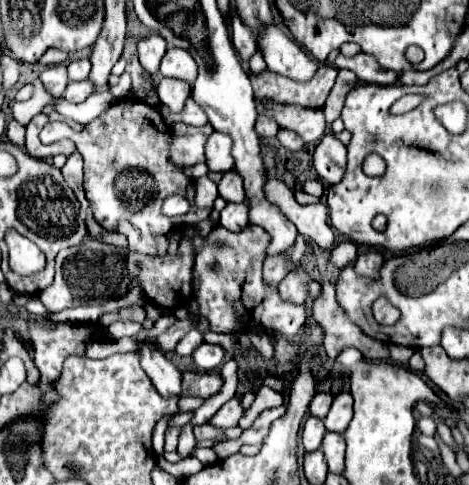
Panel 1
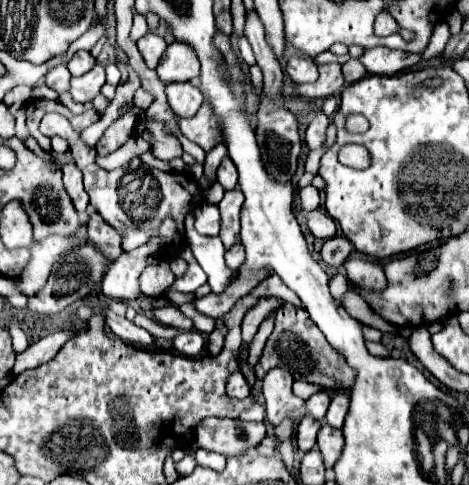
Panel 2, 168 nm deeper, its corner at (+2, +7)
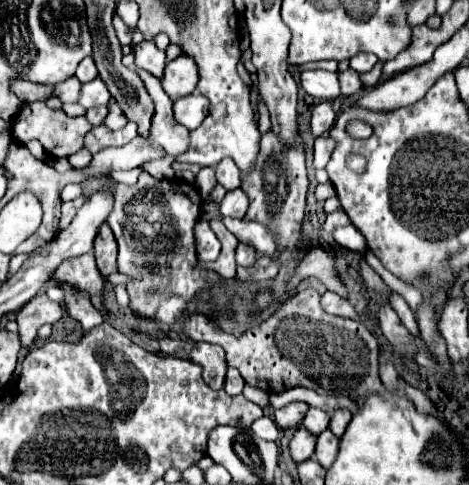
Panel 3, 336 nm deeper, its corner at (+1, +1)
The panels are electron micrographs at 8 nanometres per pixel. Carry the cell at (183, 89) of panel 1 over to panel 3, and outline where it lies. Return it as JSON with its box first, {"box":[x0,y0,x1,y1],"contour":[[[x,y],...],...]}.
{"box":[174,93,210,129],"contour":[[[198,93],[182,97],[182,99],[174,101],[174,119],[188,129],[196,129],[206,119],[208,105],[210,105],[208,99]]]}

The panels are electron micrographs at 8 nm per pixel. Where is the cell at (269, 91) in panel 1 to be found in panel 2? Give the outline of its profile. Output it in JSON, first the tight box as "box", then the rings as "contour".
{"box":[295,63,345,99],"contour":[[[339,63],[319,65],[319,79],[315,83],[295,85],[295,95],[307,97],[307,99],[327,99],[333,93],[341,91],[343,85],[345,85],[345,79],[341,77],[341,65]]]}

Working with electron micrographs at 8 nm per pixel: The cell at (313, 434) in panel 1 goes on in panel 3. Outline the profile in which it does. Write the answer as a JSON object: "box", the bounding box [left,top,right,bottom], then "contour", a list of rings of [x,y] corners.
{"box":[290,427,316,463],"contour":[[[298,427],[298,431],[294,433],[292,441],[290,441],[290,457],[294,463],[302,463],[306,459],[310,459],[314,455],[314,447],[316,447],[316,435],[312,435],[310,431],[306,431],[306,427]]]}

